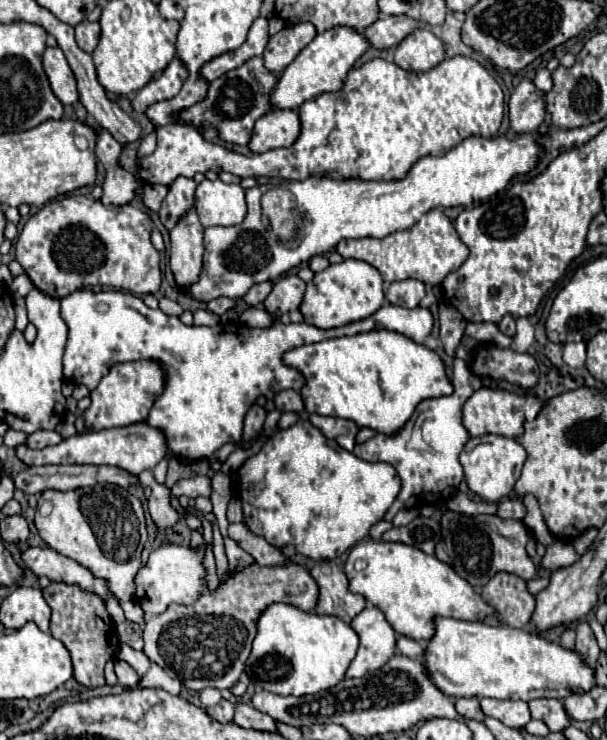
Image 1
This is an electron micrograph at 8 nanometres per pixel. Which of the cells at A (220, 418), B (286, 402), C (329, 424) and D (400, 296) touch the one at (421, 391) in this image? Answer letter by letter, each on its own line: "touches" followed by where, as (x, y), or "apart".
A: touches (339, 337)
B: touches (302, 401)
C: touches (336, 417)
D: apart

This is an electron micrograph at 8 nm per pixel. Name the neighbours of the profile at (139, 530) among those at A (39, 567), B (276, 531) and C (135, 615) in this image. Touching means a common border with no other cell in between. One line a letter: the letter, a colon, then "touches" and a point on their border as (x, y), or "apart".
A: touches (81, 565)
B: apart
C: touches (127, 600)

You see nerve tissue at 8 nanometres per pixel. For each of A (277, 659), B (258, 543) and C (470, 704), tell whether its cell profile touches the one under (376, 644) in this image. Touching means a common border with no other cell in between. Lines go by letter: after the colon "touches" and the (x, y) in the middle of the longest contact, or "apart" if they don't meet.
A: touches (356, 650)
B: apart
C: apart

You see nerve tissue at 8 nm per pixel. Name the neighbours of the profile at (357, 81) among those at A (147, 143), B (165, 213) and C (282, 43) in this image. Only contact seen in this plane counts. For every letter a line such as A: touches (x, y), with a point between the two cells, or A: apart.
A: touches (154, 148)
B: touches (179, 177)
C: apart

